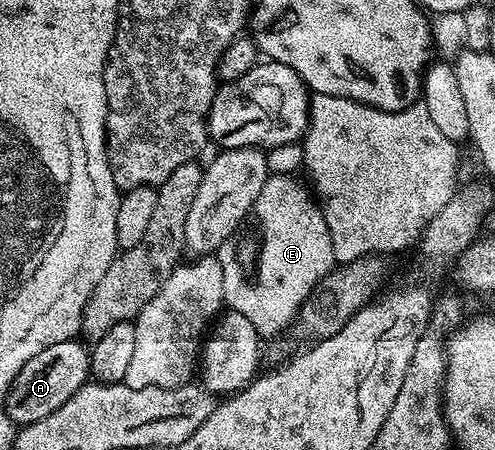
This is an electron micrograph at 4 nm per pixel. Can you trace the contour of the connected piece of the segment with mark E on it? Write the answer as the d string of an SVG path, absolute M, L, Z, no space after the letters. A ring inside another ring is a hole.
M270 173L261 186L253 207L261 220L261 262L255 282L243 279L243 270L235 258L232 245L225 245L216 253L225 276L223 301L241 312L253 324L260 339L267 340L286 325L294 323L303 301L310 296L320 278L333 270L336 261L329 228L320 211L318 201L310 189L287 174Z

